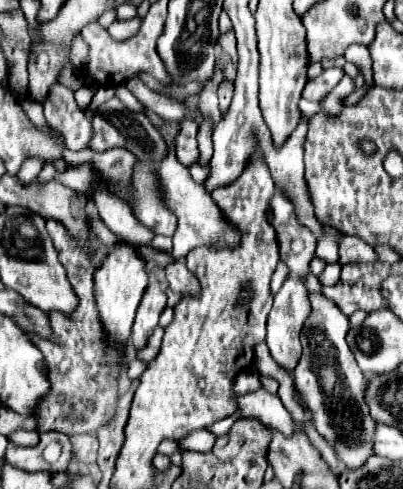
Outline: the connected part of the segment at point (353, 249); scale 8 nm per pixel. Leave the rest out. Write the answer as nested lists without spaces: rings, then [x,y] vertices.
[[[341,236],[337,244],[339,244],[339,264],[341,266],[349,262],[375,262],[377,260],[377,254],[373,252],[373,248],[367,246],[359,238]]]

